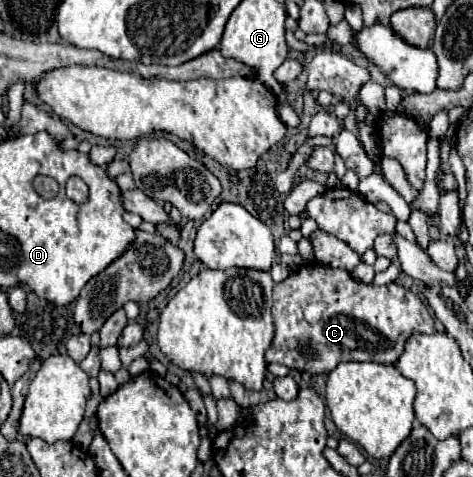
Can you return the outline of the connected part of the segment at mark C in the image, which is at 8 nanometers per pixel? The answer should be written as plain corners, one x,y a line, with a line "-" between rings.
310,262
290,274
286,280
274,286
274,324
276,334
272,346
266,350
266,362
284,364
290,370
308,372
312,376
330,374
340,362
378,362
378,364
396,364
410,340
410,334
432,334
434,318
430,316
424,302
406,290
404,286
392,282
388,286
360,284
350,272
322,266
320,262

